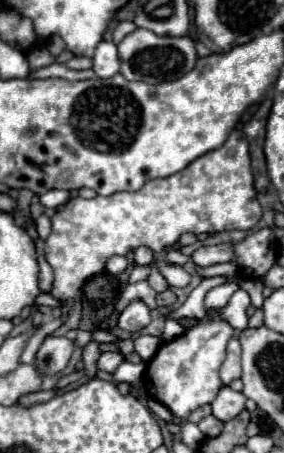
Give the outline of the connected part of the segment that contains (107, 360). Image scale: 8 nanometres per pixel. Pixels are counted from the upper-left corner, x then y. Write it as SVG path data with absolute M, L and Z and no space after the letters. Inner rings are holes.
M104 352L98 358L98 368L106 370L106 372L114 372L122 360L124 360L124 356L120 352Z

